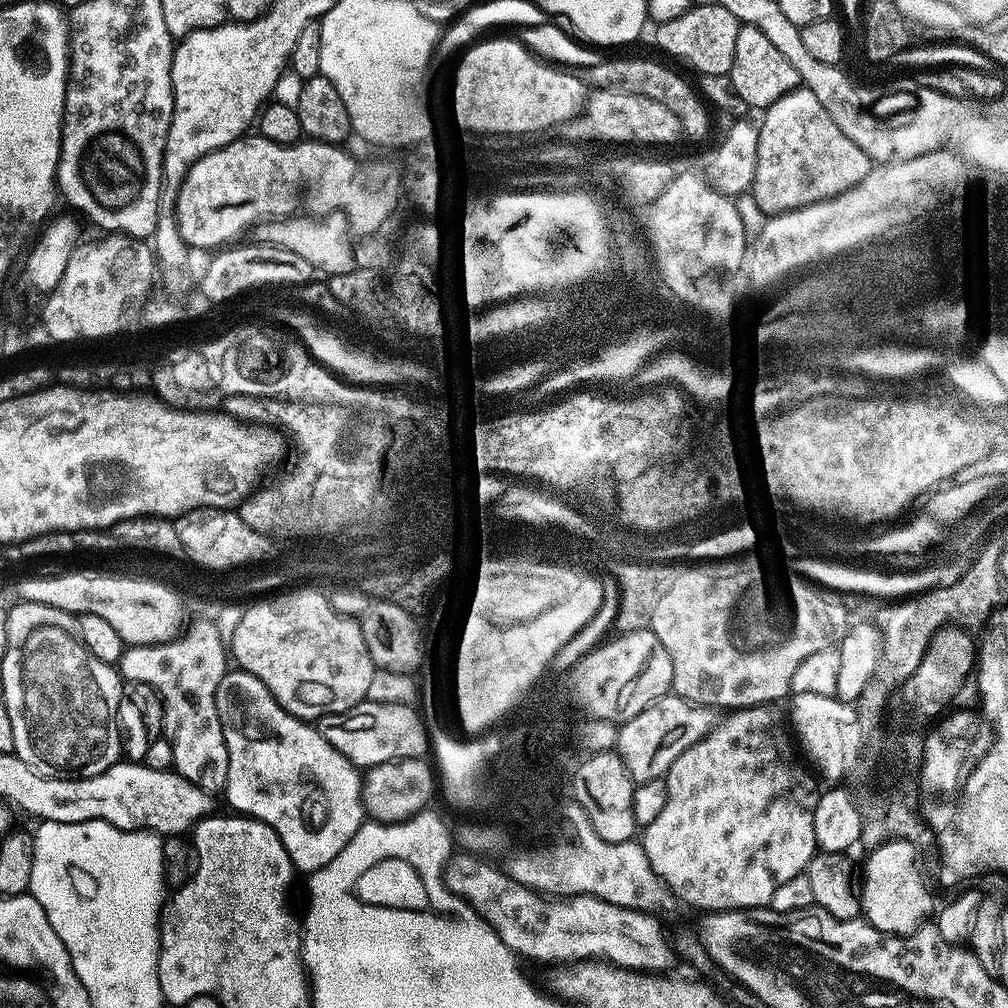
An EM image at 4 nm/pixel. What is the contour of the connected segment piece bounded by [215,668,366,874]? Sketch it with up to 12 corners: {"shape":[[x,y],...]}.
{"shape":[[225,672],[224,798],[293,867],[365,823],[363,777],[265,683]]}

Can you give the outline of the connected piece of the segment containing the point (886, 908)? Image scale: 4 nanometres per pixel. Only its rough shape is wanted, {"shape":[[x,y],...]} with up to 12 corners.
{"shape":[[911,839],[867,853],[863,919],[891,936],[933,915]]}

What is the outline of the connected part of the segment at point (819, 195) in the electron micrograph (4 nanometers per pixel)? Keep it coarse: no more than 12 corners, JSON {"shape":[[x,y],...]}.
{"shape":[[809,88],[763,109],[750,195],[767,214],[829,200],[870,159]]}

